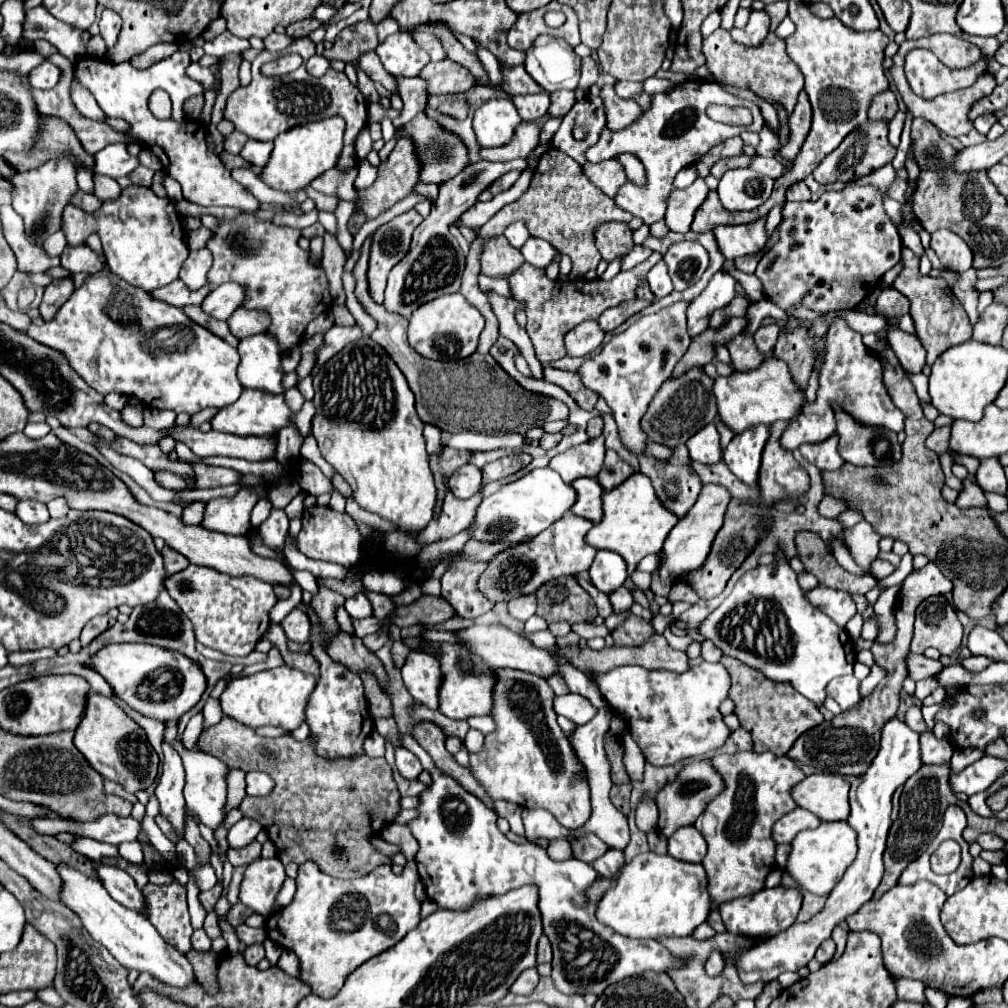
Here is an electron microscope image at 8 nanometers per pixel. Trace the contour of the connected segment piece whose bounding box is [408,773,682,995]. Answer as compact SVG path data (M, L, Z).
M444 773L438 775L438 777L432 777L432 785L426 787L418 795L416 811L418 811L418 815L408 823L414 839L420 845L414 859L418 863L418 873L420 873L420 879L424 883L424 889L430 895L430 899L434 903L438 903L438 907L442 907L442 909L462 909L462 907L468 907L470 903L474 903L474 899L478 899L478 897L498 895L502 891L508 891L508 889L514 889L514 887L526 885L526 883L538 885L538 895L540 895L538 907L542 911L544 933L550 937L550 943L552 943L552 949L554 949L552 981L554 981L558 991L568 993L568 995L572 995L572 993L600 995L608 985L618 983L622 979L638 977L646 971L666 973L668 969L680 969L682 967L682 959L674 957L660 941L656 941L656 939L632 939L632 937L620 935L620 933L612 931L610 927L602 925L594 917L596 905L588 903L586 897L584 897L586 887L590 883L594 883L594 879L598 877L598 873L594 871L594 867L590 863L584 863L584 861L574 859L574 857L558 863L558 861L552 861L546 855L546 849L542 849L540 845L512 843L496 827L496 813L492 809L488 809L476 795L468 793L454 777L444 775Z

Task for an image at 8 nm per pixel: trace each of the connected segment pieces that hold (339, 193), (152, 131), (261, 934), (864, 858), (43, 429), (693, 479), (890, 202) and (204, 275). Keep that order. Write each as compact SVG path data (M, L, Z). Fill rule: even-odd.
M358 164L350 171L344 171L342 175L336 169L326 171L324 175L316 177L310 187L314 187L316 191L324 193L324 195L336 195L340 199L354 199L354 181L358 174Z
M178 49L174 55L162 59L160 63L148 69L136 69L132 67L132 63L112 63L106 59L86 55L74 63L74 79L94 95L96 103L108 117L122 117L132 125L130 135L146 143L146 147L162 161L166 175L174 177L182 185L184 199L204 207L222 205L254 213L260 209L260 201L240 183L236 183L230 177L230 169L226 169L222 159L208 149L204 137L206 129L198 123L184 119L182 103L190 95L204 93L202 83L186 75L188 65L190 65L190 53L186 49ZM154 89L164 89L170 95L172 99L170 119L156 119L150 113L148 97L152 95Z
M242 923L235 930L238 938L242 939L244 943L263 943L266 939L266 929L252 929L252 927Z
M890 719L882 729L880 739L880 753L876 755L874 763L870 765L870 771L860 775L852 781L850 787L850 817L848 825L858 833L858 855L854 863L846 869L840 883L830 891L826 899L826 907L818 911L810 921L806 923L794 923L790 929L782 931L776 937L762 939L750 947L742 947L736 951L736 969L742 979L742 983L768 983L776 979L784 971L798 971L804 967L816 953L822 941L830 939L834 927L838 927L842 921L846 921L850 915L854 915L866 901L872 899L874 889L878 887L884 865L882 865L882 853L886 847L886 837L890 829L890 809L892 809L892 793L896 787L904 785L908 777L912 777L922 767L922 755L920 755L920 735L914 733L904 721Z
M28 423L28 425L24 427L24 435L26 435L26 437L38 439L38 437L48 435L48 433L50 433L50 425L48 425L48 423Z
M686 445L674 449L670 463L660 459L654 459L654 463L650 463L650 459L640 459L640 471L650 477L660 503L678 519L688 513L700 495L702 483L688 465Z
M885 195L884 209L886 213L891 217L893 223L899 227L902 223L901 205L897 201Z
M198 249L190 251L188 259L182 265L180 279L190 287L190 289L200 289L208 285L208 271L212 267L212 253L208 249Z

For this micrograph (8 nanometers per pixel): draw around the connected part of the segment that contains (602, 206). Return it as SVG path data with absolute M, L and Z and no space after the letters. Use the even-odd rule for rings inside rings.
M550 149L548 153L542 155L536 171L534 171L534 179L528 187L528 191L516 199L514 203L502 207L476 235L474 243L470 243L470 253L466 257L466 271L462 277L462 287L460 293L484 315L486 319L486 327L480 335L480 343L478 343L478 353L488 353L490 347L496 343L498 339L498 321L496 315L490 309L490 303L486 299L486 295L480 291L478 287L478 273L480 273L480 251L482 245L488 239L494 239L498 235L504 233L504 229L518 221L524 219L530 235L532 237L540 237L546 239L548 243L552 243L560 253L566 253L572 259L572 273L568 275L570 281L576 281L580 275L588 273L590 269L596 269L600 263L600 253L594 245L594 229L598 223L602 221L630 221L634 215L630 215L628 211L616 207L616 203L604 195L594 183L590 183L590 179L586 179L582 165L576 163L572 157L568 157L564 151L558 149Z

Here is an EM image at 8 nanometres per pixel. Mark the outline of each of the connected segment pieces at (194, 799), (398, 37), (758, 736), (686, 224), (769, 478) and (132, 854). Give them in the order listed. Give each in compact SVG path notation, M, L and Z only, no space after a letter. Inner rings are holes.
M166 723L166 735L164 735L164 741L168 745L172 745L182 761L184 761L184 769L186 769L186 785L184 785L184 799L186 799L186 805L190 811L194 811L198 815L198 819L208 825L210 829L216 829L222 821L224 821L224 813L222 813L222 807L226 803L226 777L230 773L230 769L226 767L226 763L222 763L220 759L208 755L208 753L202 753L202 751L192 751L192 749L186 749L182 745L182 741L178 739L178 731L176 731L176 723Z
M410 31L390 35L376 47L376 53L384 69L394 77L416 77L418 71L430 61L426 51L414 43Z
M724 655L720 663L728 669L732 677L732 687L728 697L736 703L734 713L740 719L740 725L752 733L754 751L758 753L772 751L774 755L786 755L802 733L824 721L818 707L814 707L814 703L810 703L804 695L794 691L790 683L774 683L758 669L740 663L738 659L732 659L728 655Z
M696 179L686 189L676 189L674 195L668 199L668 211L666 211L666 225L670 231L688 233L696 209L704 203L708 195L708 187L702 179Z
M798 413L788 421L778 421L770 427L770 437L762 453L760 465L760 493L764 505L772 505L786 495L800 495L808 489L808 475L796 463L792 453L780 445L784 429L798 417Z
M122 843L120 847L120 857L124 857L130 863L142 863L142 849L140 843Z

